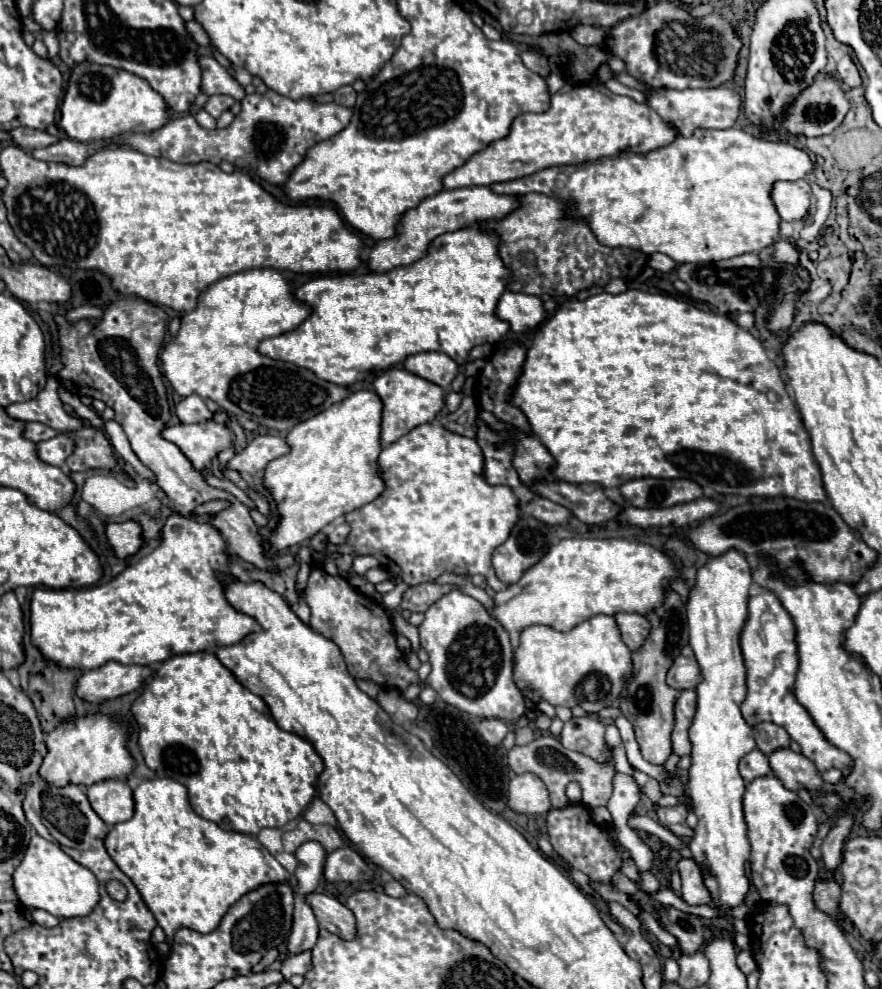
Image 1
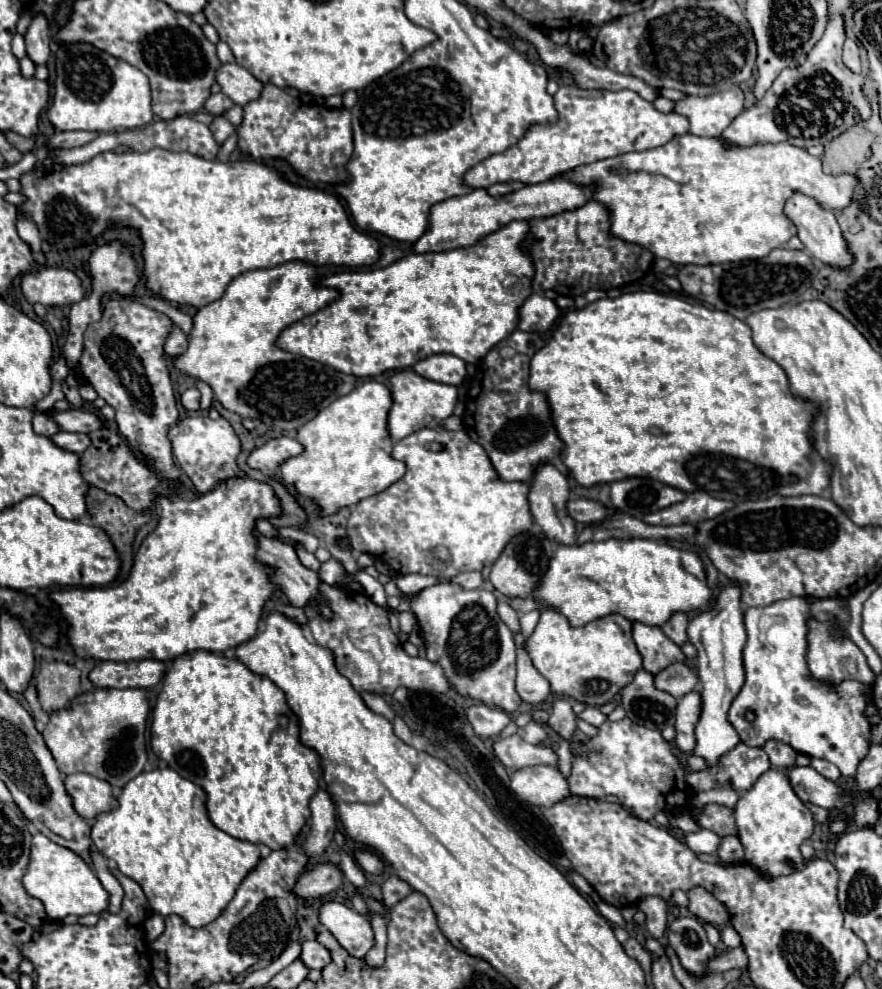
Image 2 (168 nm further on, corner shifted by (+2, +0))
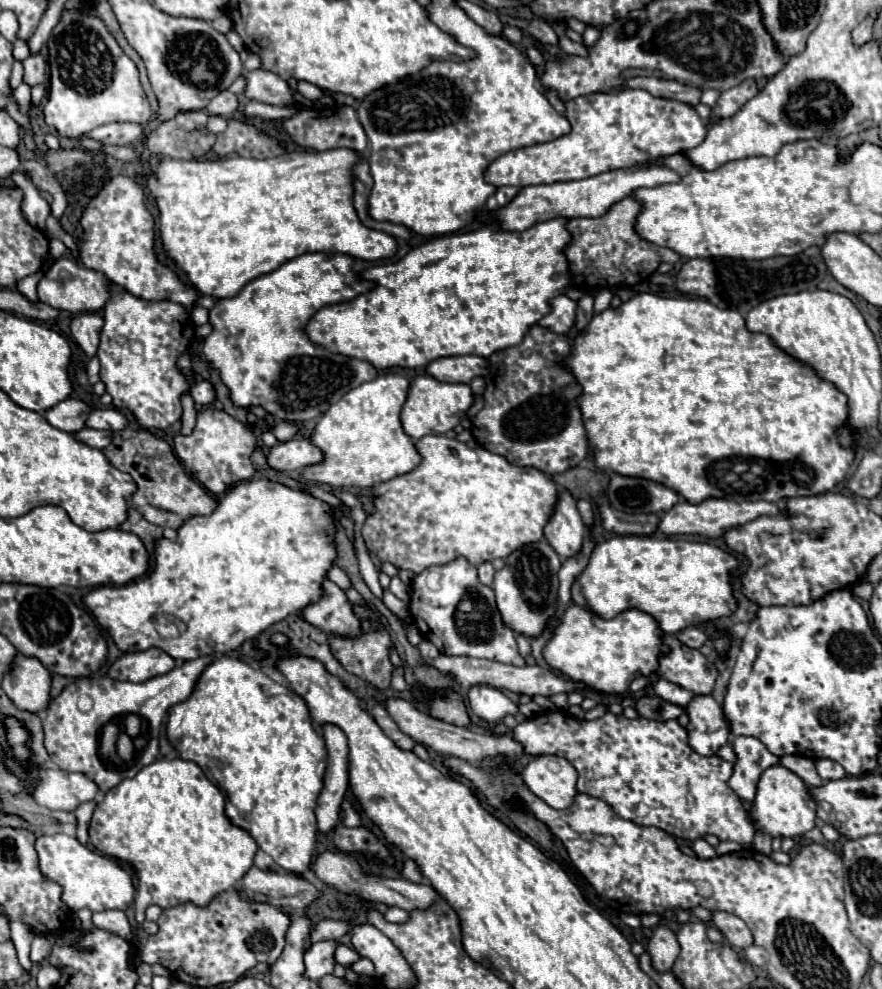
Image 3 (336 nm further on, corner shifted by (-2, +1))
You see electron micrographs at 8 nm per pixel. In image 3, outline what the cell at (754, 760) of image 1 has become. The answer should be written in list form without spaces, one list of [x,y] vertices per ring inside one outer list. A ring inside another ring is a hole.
[[[736,737],[732,743],[738,761],[734,763],[734,773],[728,781],[732,791],[744,799],[744,801],[754,801],[756,795],[756,785],[764,769],[778,765],[780,759],[772,755],[758,739],[754,737]]]

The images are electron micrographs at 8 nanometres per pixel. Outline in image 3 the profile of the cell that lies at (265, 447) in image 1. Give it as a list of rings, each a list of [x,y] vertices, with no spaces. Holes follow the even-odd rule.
[[[290,439],[278,443],[268,453],[268,465],[276,471],[294,471],[308,465],[316,465],[324,459],[324,453],[308,439]]]

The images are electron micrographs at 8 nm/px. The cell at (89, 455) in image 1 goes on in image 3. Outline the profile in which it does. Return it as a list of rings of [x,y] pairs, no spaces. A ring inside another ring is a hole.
[[[124,429],[114,433],[112,443],[104,449],[104,455],[114,467],[134,477],[138,491],[130,497],[130,503],[138,507],[150,523],[178,529],[182,527],[182,521],[186,521],[186,517],[210,515],[218,505],[216,497],[212,497],[198,481],[188,477],[184,465],[172,453],[168,441],[148,429]]]

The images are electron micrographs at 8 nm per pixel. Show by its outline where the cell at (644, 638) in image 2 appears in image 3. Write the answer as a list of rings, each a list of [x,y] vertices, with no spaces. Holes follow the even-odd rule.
[[[664,635],[664,643],[670,647],[666,657],[660,657],[658,675],[668,679],[694,695],[710,695],[718,677],[716,665],[698,651],[682,645],[674,635]]]

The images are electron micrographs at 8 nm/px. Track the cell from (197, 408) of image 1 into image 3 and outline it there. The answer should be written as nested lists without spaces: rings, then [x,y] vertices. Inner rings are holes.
[[[198,381],[192,389],[190,389],[190,395],[194,397],[194,401],[198,405],[210,405],[214,399],[216,399],[216,393],[214,393],[214,387],[210,381]]]

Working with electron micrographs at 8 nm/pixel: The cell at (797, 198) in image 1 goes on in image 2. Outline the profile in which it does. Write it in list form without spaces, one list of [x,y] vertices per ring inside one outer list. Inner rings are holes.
[[[794,192],[788,200],[786,200],[786,206],[784,206],[784,214],[796,224],[798,228],[798,238],[802,240],[802,244],[806,246],[806,250],[818,258],[820,262],[824,264],[830,264],[830,266],[838,266],[838,268],[846,268],[850,262],[852,262],[852,256],[848,254],[848,246],[846,246],[846,240],[842,238],[842,232],[840,232],[840,226],[834,218],[834,212],[830,208],[824,208],[824,206],[818,206],[818,202],[814,202],[814,198],[802,194],[802,192]]]

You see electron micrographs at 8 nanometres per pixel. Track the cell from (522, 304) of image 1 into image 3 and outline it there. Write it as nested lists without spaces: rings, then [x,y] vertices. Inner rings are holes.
[[[558,295],[556,299],[552,299],[550,305],[552,305],[550,313],[544,315],[538,323],[554,333],[568,333],[576,321],[578,303],[566,295]]]

